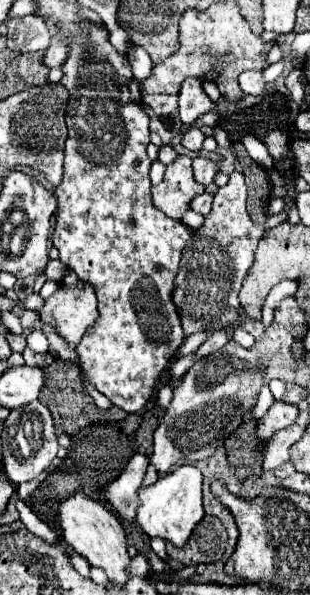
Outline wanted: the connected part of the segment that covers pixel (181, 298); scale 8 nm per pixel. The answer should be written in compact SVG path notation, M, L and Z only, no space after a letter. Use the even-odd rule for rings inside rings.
M240 171L230 173L228 185L216 191L212 211L204 217L202 227L198 227L194 231L194 239L186 243L182 251L182 263L174 279L172 299L178 307L184 335L194 335L198 331L216 333L222 331L226 325L242 327L256 339L264 333L262 321L248 317L246 309L238 301L238 293L242 289L244 275L250 271L250 265L254 263L258 241L262 239L266 229L279 225L286 217L287 212L284 210L281 214L269 218L264 225L254 223L246 213L244 175Z

